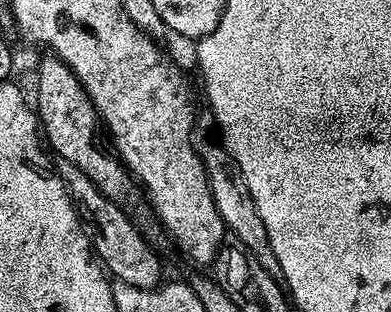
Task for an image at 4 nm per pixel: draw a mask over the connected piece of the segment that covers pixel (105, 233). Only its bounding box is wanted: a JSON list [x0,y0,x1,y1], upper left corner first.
[55,159,162,289]

